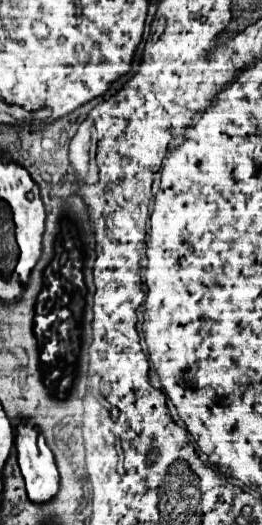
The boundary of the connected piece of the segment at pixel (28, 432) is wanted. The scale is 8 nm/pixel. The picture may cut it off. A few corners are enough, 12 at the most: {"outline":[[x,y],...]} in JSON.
{"outline":[[16,426],[30,502],[50,502],[60,476],[42,434]]}

